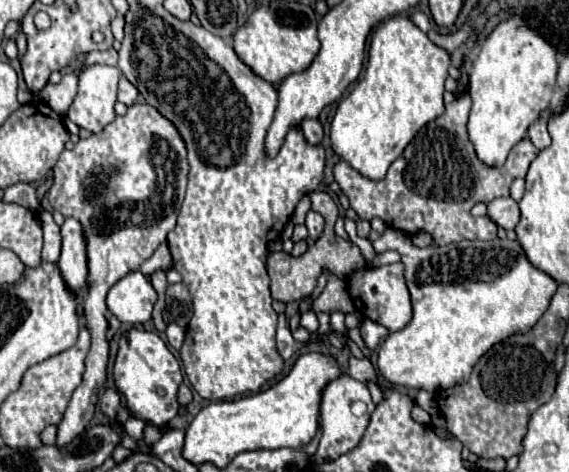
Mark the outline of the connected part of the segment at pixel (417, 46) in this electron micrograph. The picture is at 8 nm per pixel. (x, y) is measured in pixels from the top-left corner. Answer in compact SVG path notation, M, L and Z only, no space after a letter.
M391 17L381 23L369 43L363 79L341 101L331 121L331 147L337 157L367 179L383 179L417 131L443 113L443 83L449 65L449 53L433 45L411 19Z

